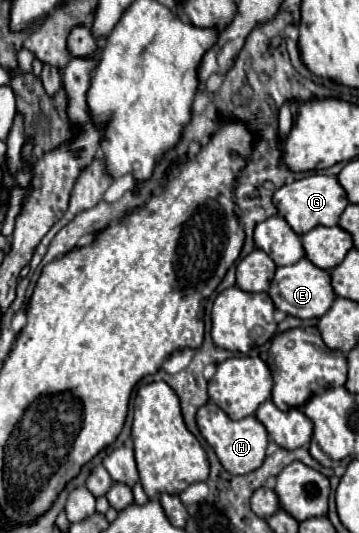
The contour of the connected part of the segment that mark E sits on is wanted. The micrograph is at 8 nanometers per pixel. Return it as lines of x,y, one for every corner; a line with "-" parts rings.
301,258
297,264
277,268
277,272
271,280
271,286
269,286
269,296
277,310
281,310
289,316
301,318
301,320
321,318
335,302
335,292
331,288
329,274
325,270
317,268
315,264
311,264
307,258

